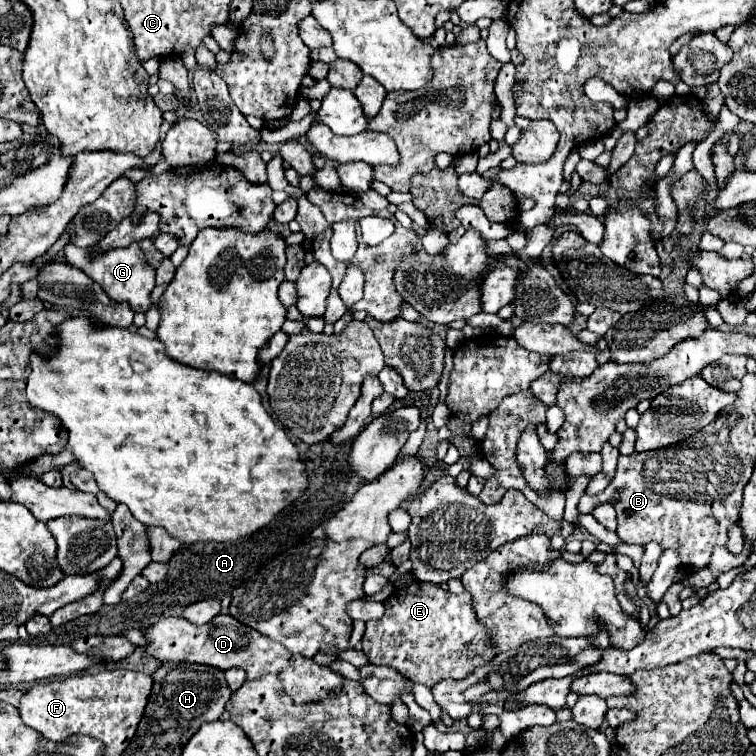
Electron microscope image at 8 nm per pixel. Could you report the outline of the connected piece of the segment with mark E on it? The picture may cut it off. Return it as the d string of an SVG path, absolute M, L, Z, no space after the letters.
M415 581L407 589L395 589L385 601L385 615L381 621L369 621L365 635L363 635L363 653L369 657L369 663L373 665L389 665L407 675L409 679L423 683L427 687L435 685L441 679L463 679L479 665L487 665L495 655L497 649L493 649L489 641L489 629L477 621L477 613L473 613L473 603L469 593L453 595L451 591L441 589L433 583L419 583Z

